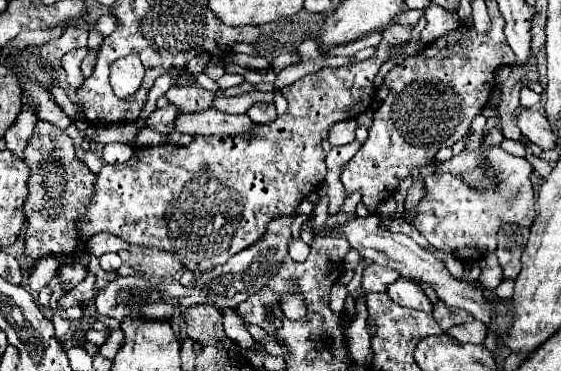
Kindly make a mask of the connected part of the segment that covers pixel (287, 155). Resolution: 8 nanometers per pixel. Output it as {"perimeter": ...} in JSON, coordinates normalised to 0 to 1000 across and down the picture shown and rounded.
{"perimeter":[[[663,148],[652,164],[635,164],[617,181],[578,181],[531,213],[503,240],[503,256],[513,272],[513,299],[485,326],[485,337],[460,337],[460,348],[439,369],[353,364],[332,396],[307,385],[246,396],[225,439],[185,445],[171,482],[171,520],[157,553],[153,596],[143,606],[143,639],[157,644],[189,623],[217,639],[232,660],[303,677],[342,730],[374,730],[385,714],[399,714],[417,682],[449,660],[460,633],[467,633],[478,596],[524,574],[528,553],[574,499],[581,477],[574,380],[585,375],[585,353],[595,332],[631,321],[663,283],[670,261],[667,213],[677,191],[677,170],[681,159]]]}

